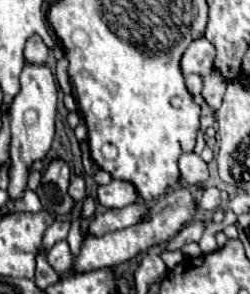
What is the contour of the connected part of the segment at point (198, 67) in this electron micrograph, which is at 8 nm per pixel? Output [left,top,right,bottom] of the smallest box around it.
[181,37,215,77]

